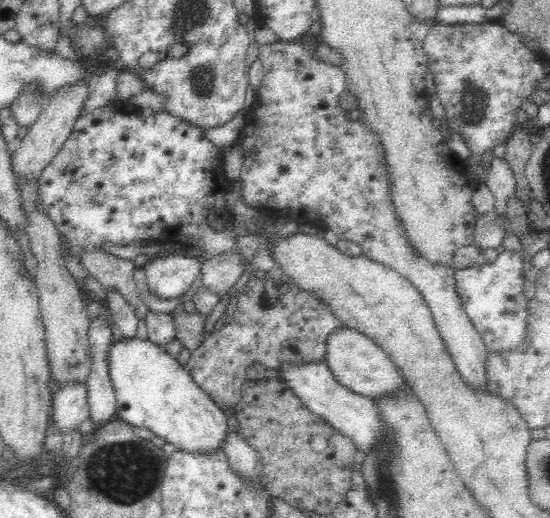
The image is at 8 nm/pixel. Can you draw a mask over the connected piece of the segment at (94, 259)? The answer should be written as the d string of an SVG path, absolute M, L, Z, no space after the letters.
M95 248L90 250L83 250L80 255L80 264L84 267L86 271L89 271L90 275L95 278L106 290L113 290L113 292L119 292L125 301L128 301L131 304L133 310L135 310L135 316L137 319L145 319L149 308L141 299L137 288L135 287L135 273L136 267L132 260L120 259L119 257L113 256L101 250L95 250Z

